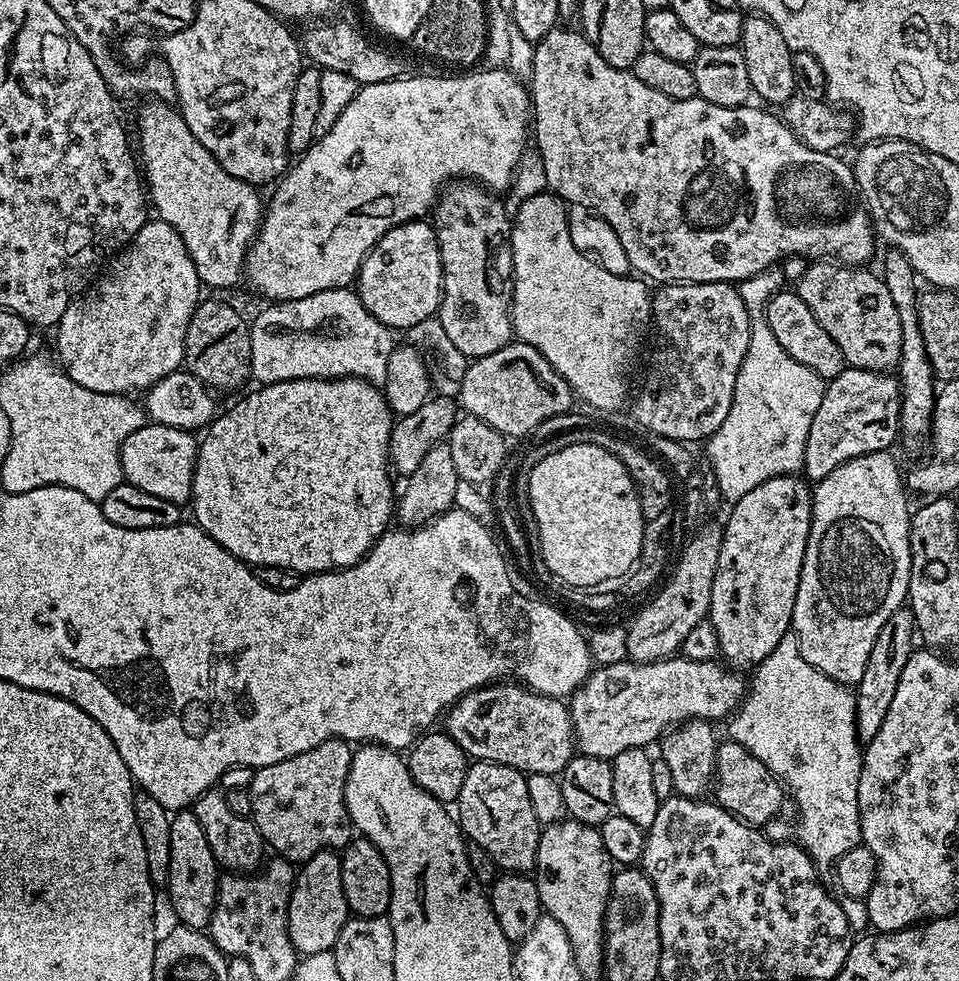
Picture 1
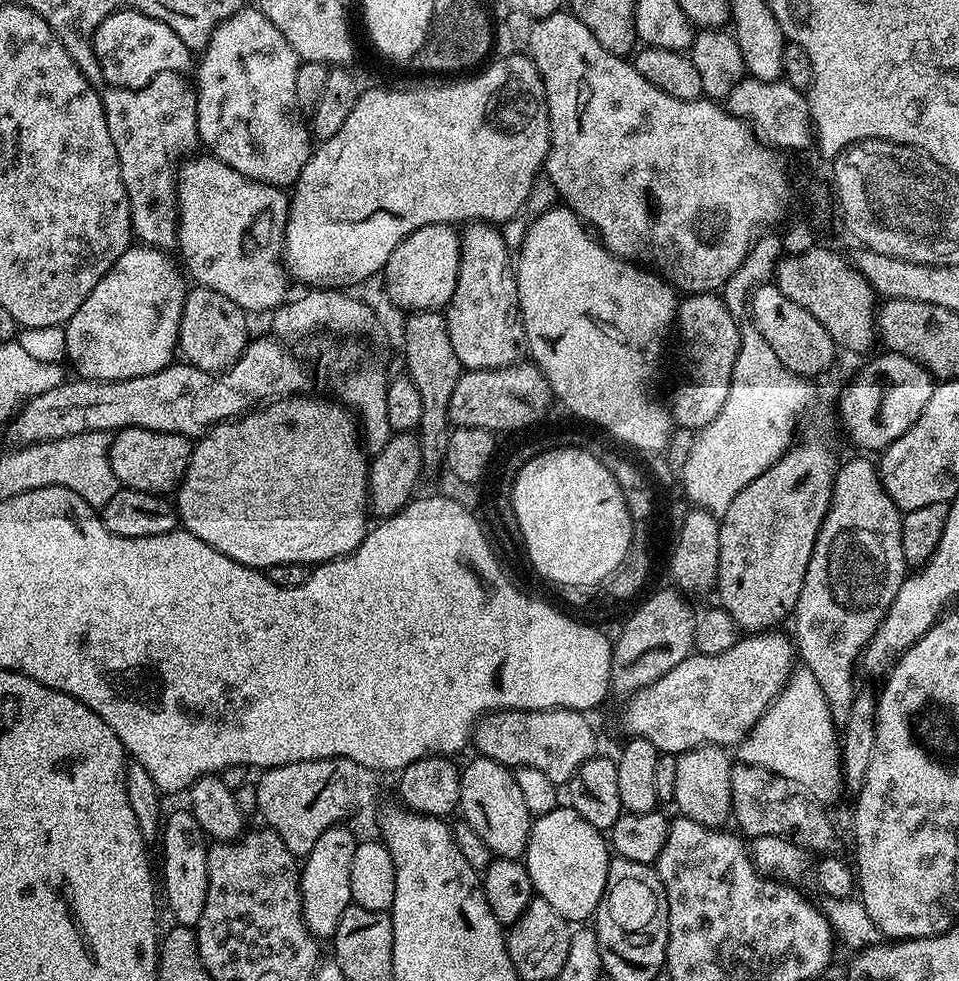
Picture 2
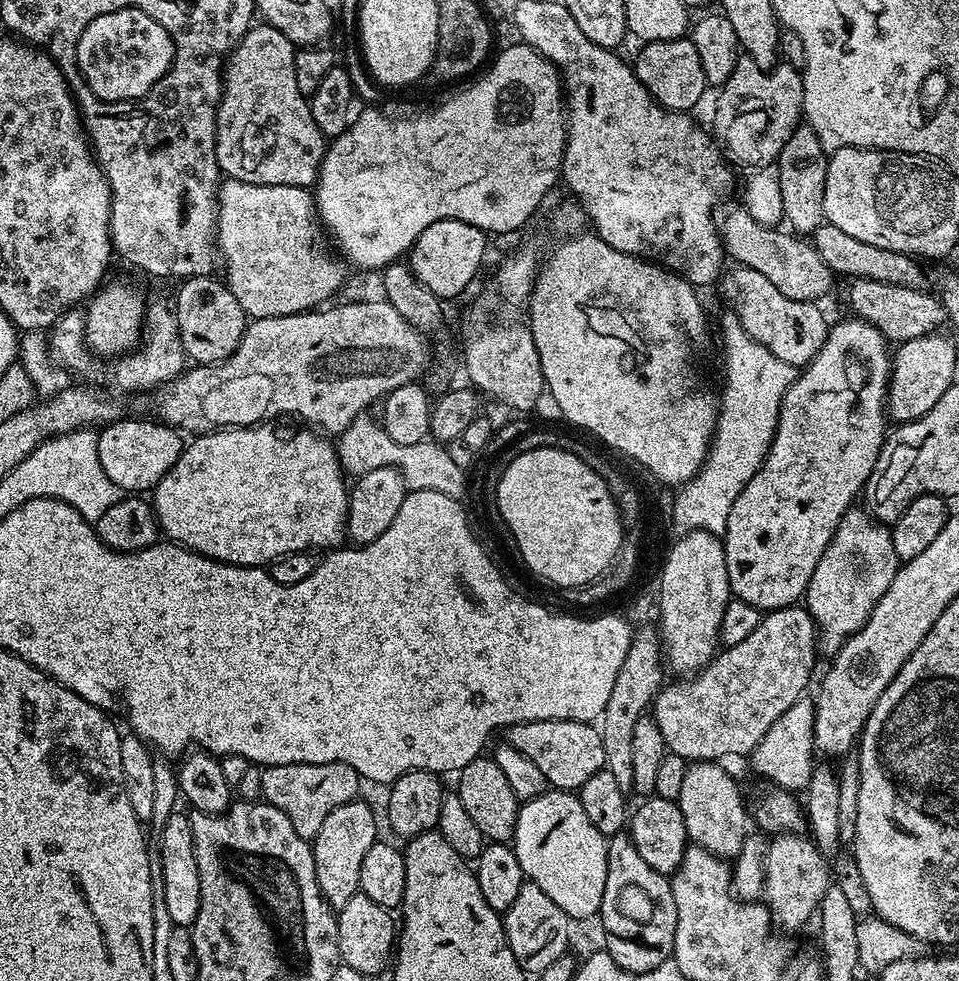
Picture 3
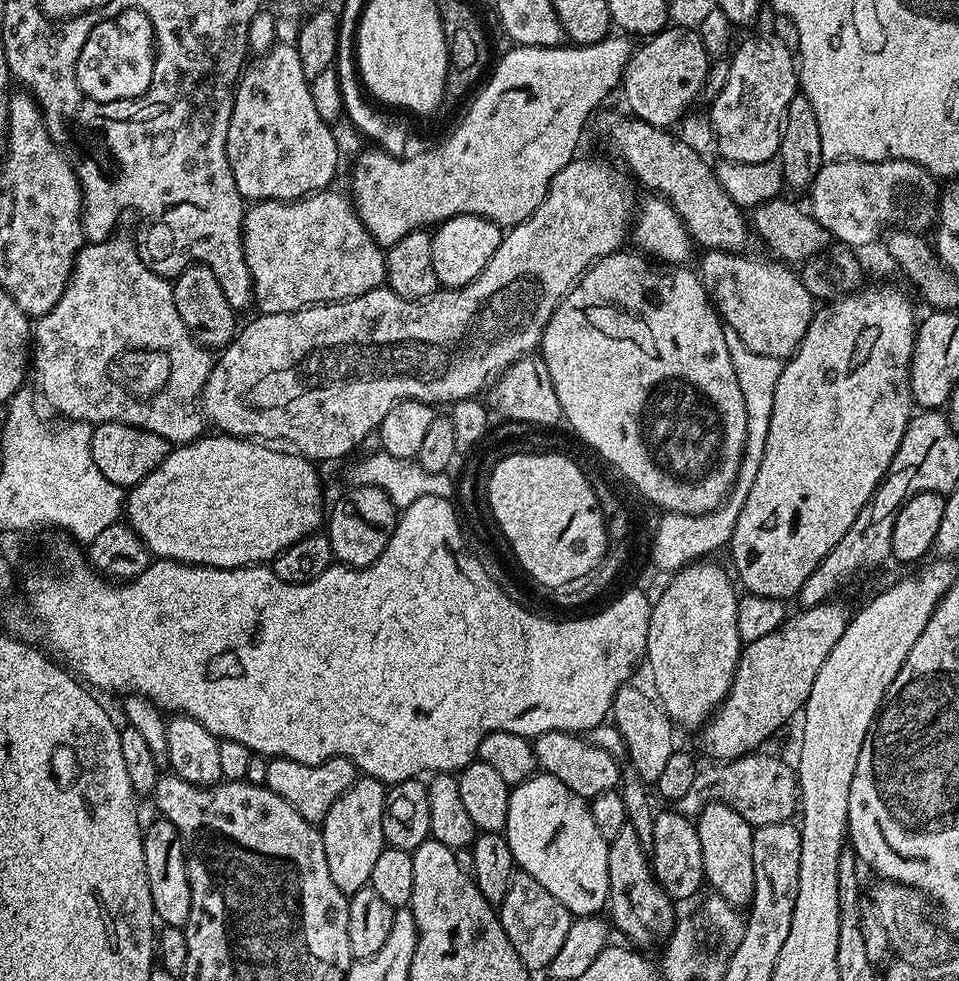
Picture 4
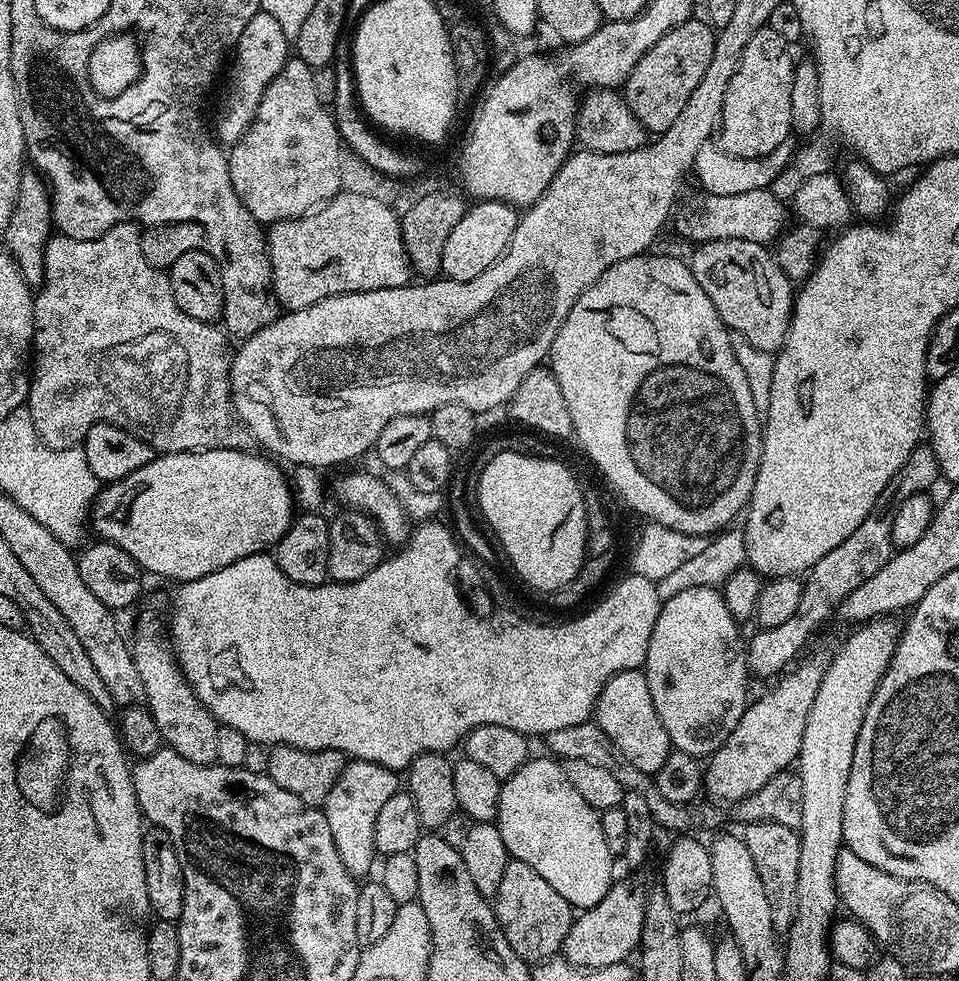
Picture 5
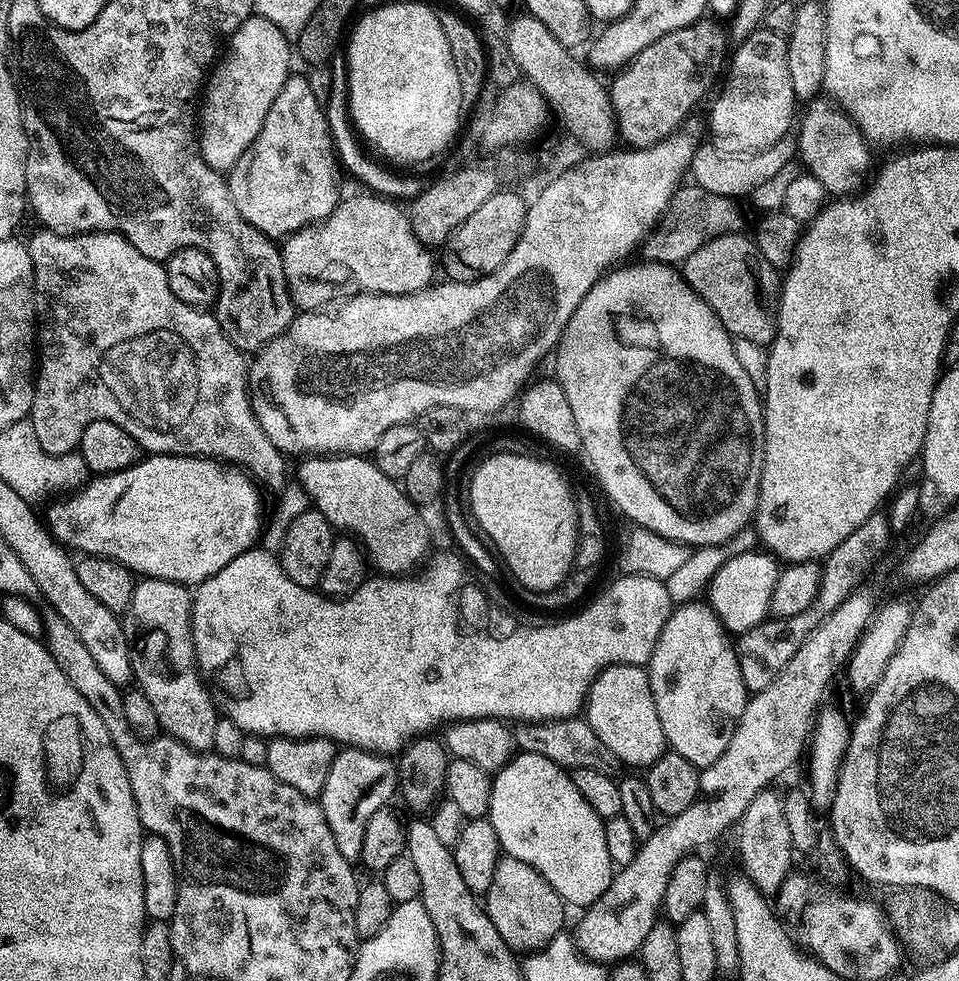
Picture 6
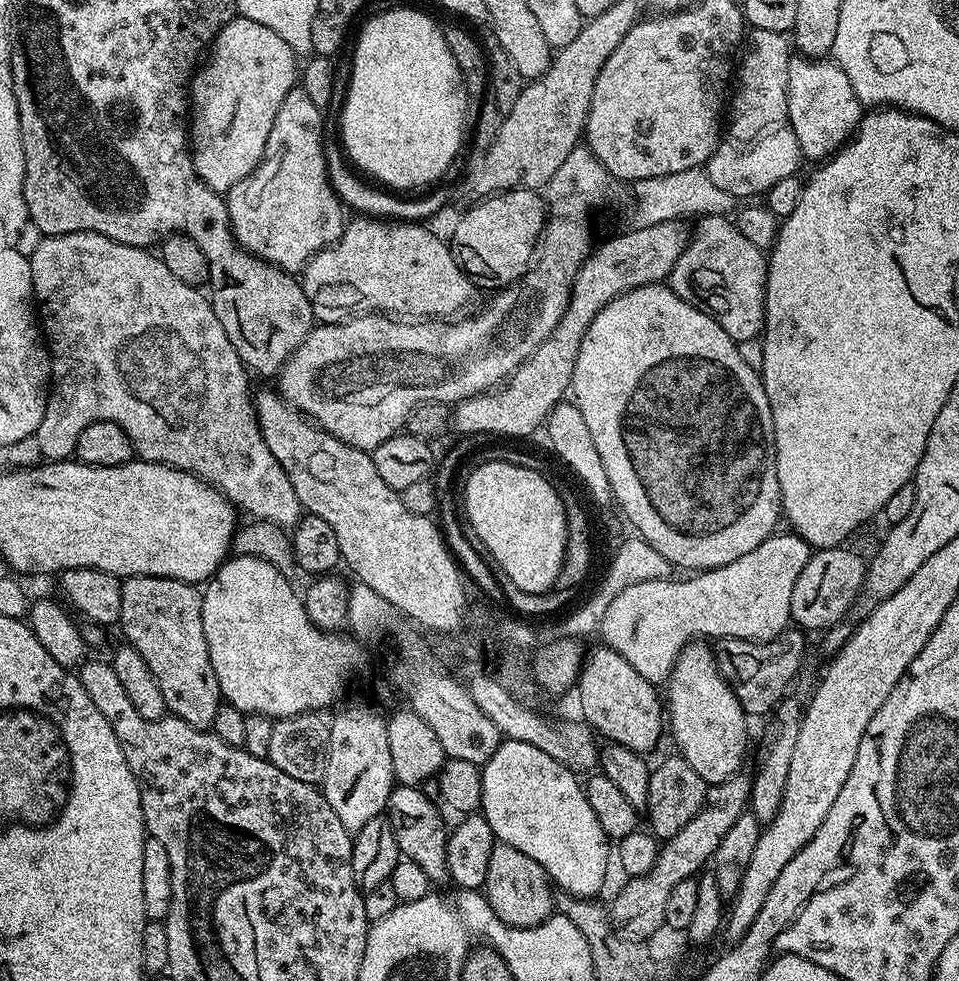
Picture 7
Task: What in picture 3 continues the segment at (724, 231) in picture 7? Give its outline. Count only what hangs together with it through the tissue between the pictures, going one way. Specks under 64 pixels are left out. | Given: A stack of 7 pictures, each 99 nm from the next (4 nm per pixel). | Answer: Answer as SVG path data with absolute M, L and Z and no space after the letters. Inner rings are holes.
M743 266L730 268L721 275L718 289L728 299L727 307L738 316L746 334L750 334L754 342L762 342L770 354L782 358L782 362L790 362L797 370L809 364L828 337L830 324L824 321L821 305L811 300L786 298L786 294L775 288L763 274L758 274L758 270Z

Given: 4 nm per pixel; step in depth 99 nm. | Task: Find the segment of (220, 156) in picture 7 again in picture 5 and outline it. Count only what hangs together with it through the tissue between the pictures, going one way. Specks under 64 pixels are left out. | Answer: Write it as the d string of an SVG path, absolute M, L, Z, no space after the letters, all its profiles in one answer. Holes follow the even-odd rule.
M263 10L254 14L254 18L246 22L246 30L242 30L242 38L236 43L230 67L227 69L228 93L224 96L224 105L220 108L220 117L216 124L214 120L214 135L221 145L237 144L244 136L244 131L252 124L256 110L262 102L262 94L266 94L266 86L270 86L270 82L289 58L290 41L286 34L282 34L280 23Z

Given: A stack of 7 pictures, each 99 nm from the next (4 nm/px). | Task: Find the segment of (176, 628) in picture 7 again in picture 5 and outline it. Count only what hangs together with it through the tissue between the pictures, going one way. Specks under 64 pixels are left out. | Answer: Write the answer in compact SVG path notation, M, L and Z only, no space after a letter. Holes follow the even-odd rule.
M144 612L136 620L136 629L130 634L130 647L139 677L145 687L146 707L154 722L158 722L161 741L173 748L186 762L215 764L218 758L218 730L220 725L196 696L196 691L184 677L184 671L176 663L169 637L160 629L160 616L156 612Z

